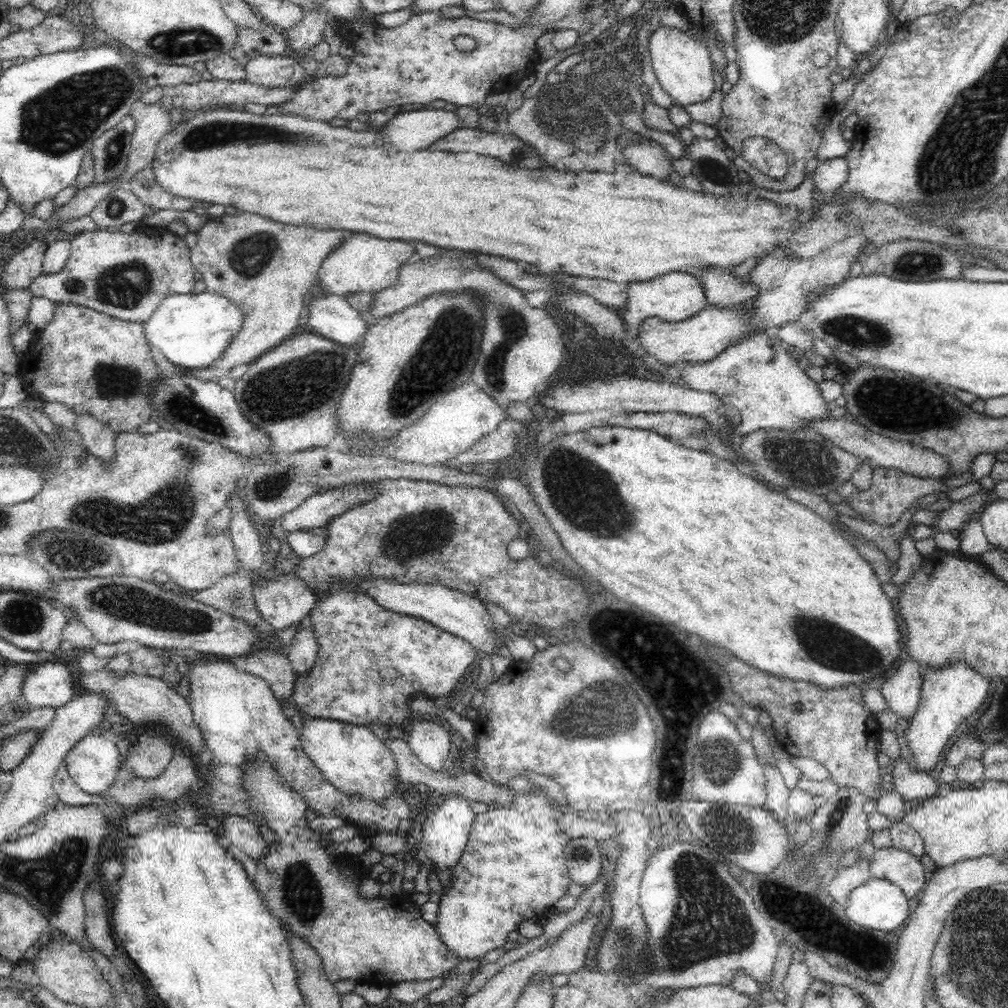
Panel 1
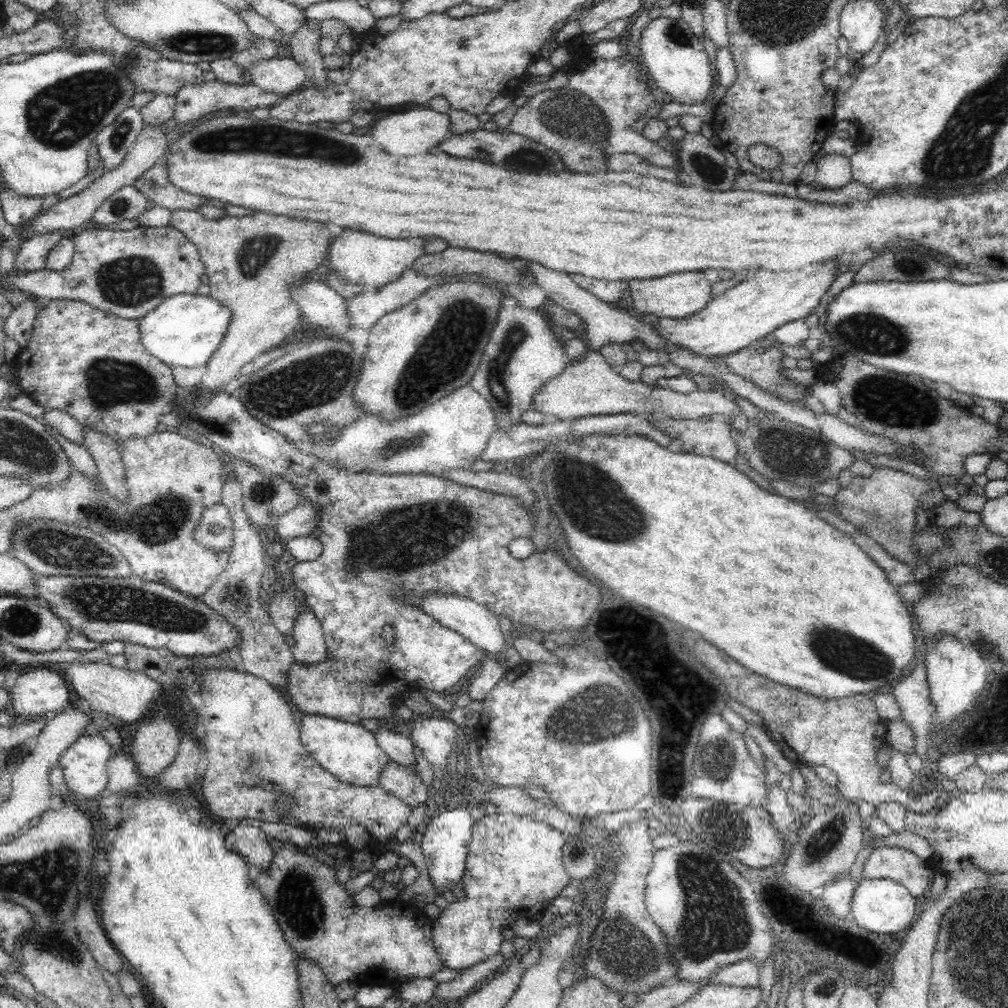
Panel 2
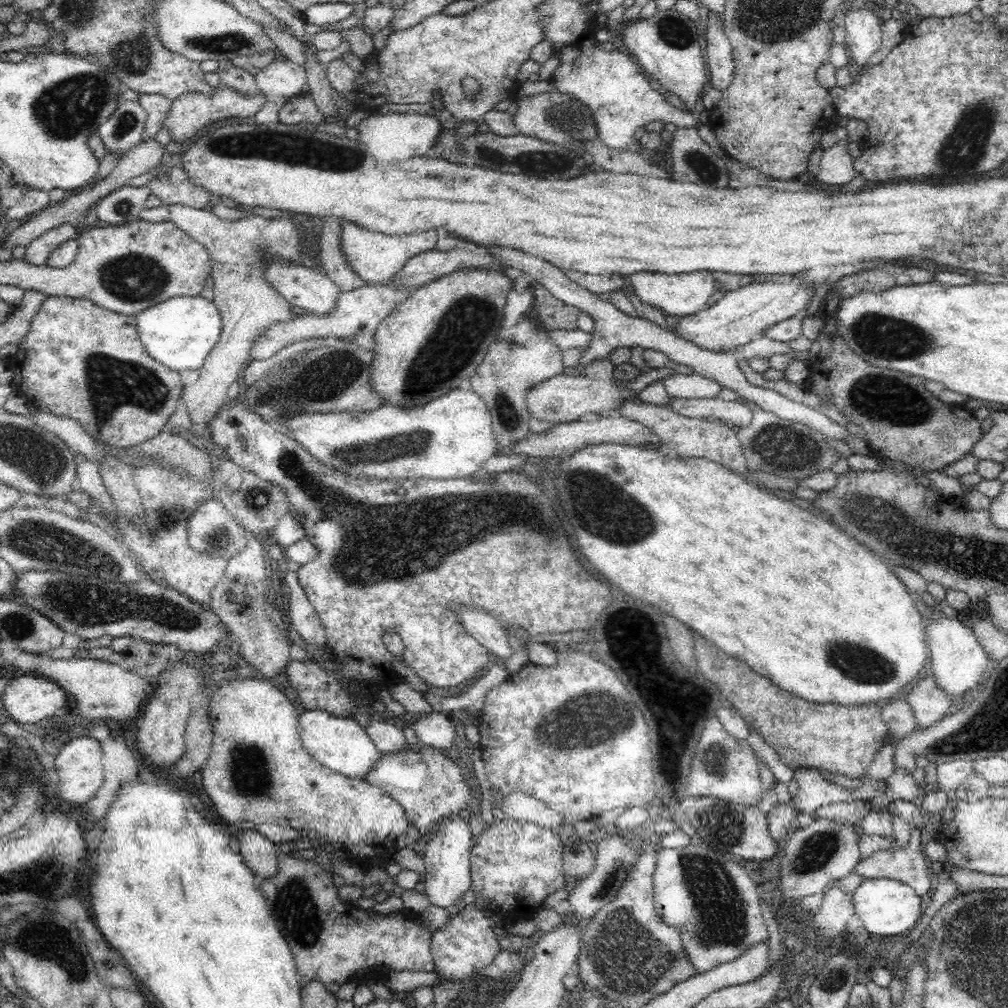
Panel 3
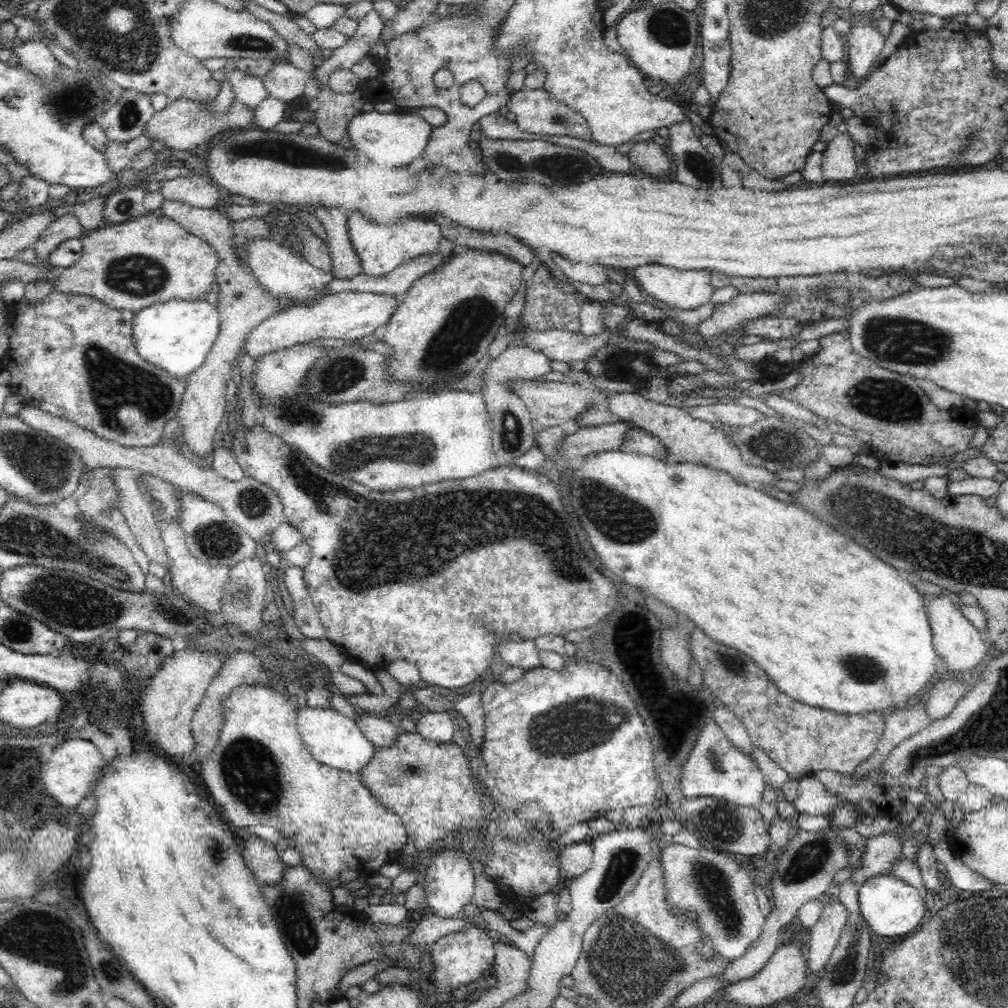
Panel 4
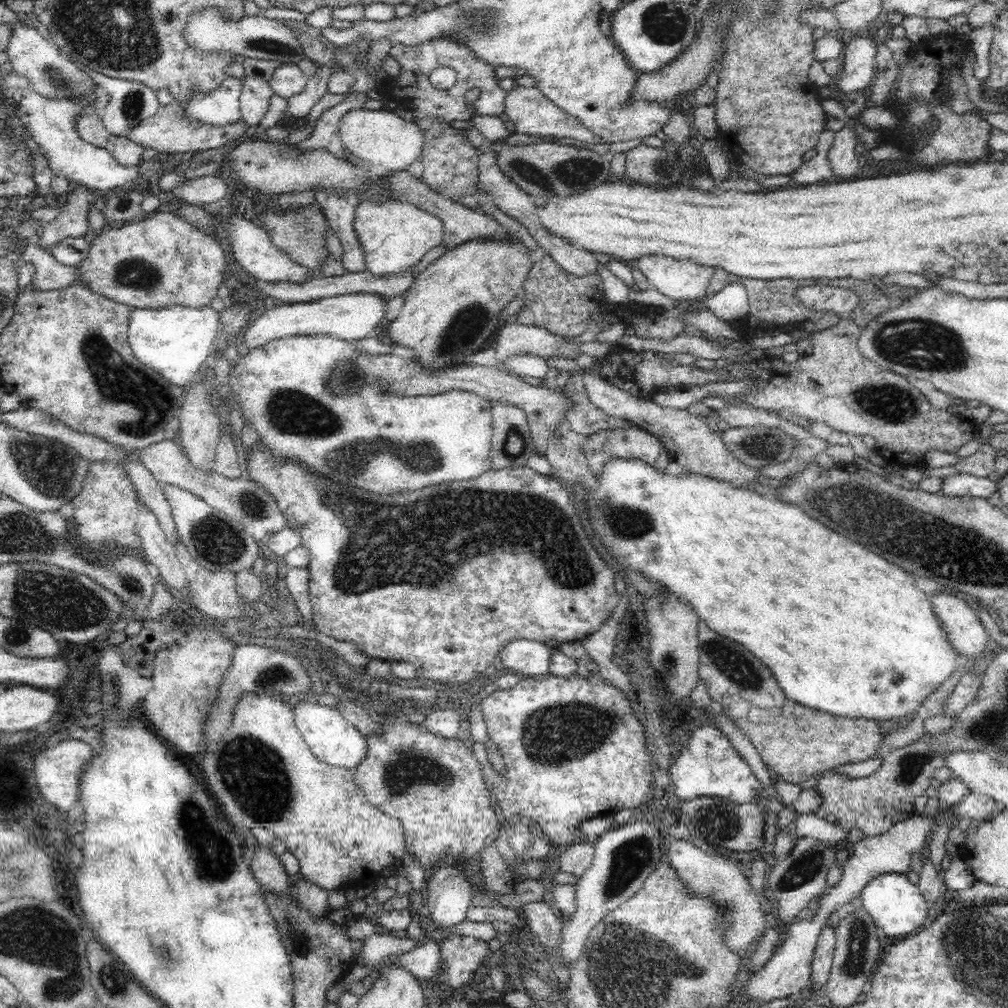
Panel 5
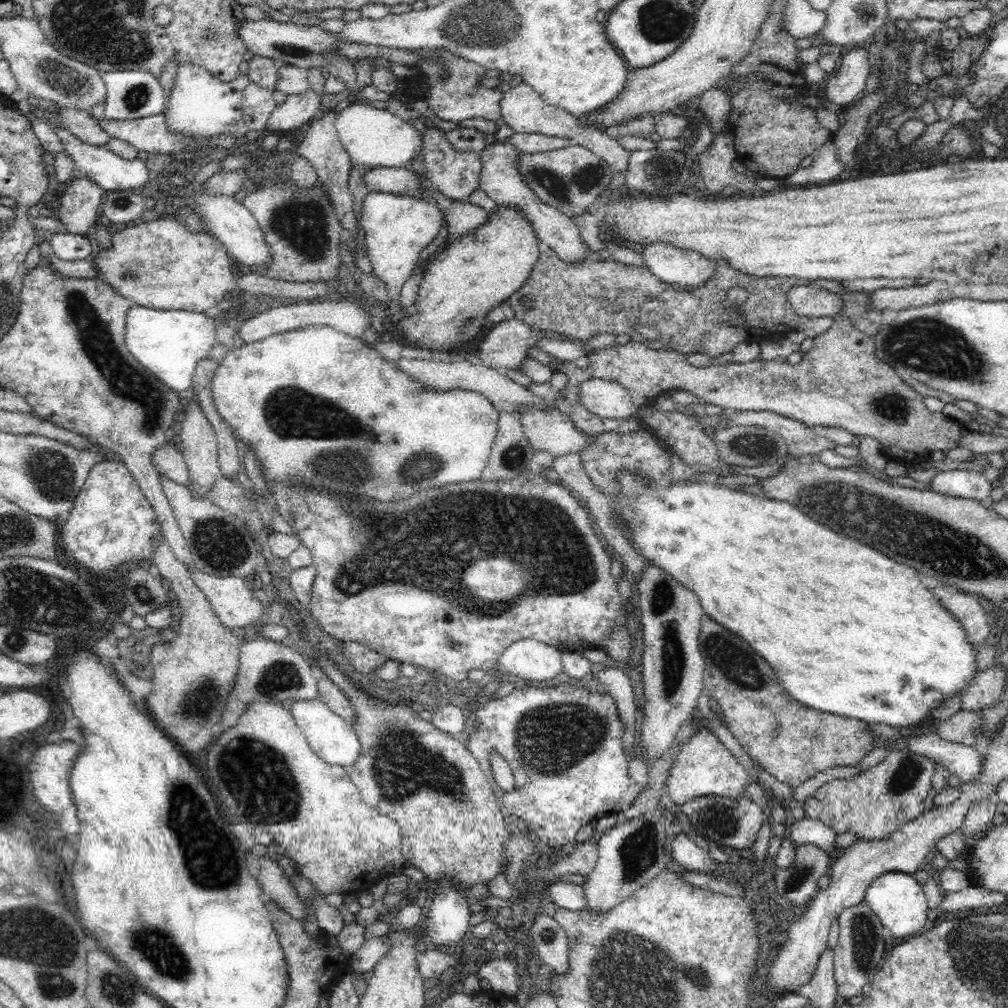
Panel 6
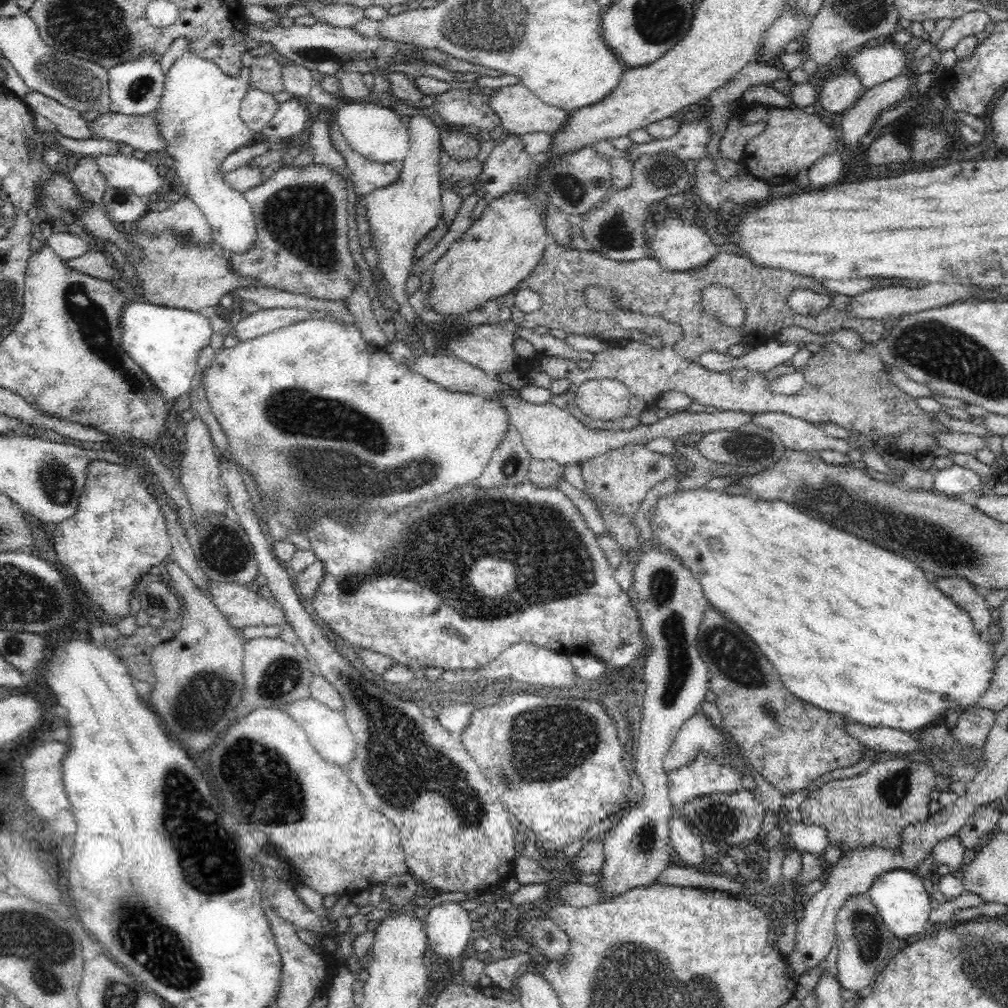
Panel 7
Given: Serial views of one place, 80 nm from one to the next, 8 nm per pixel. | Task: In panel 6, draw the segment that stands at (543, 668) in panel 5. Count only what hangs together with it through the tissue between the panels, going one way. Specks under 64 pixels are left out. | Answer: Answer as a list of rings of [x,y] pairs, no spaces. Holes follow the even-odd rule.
[[[520,639],[505,648],[496,662],[495,670],[528,680],[528,683],[543,684],[563,672],[562,653],[536,639]]]

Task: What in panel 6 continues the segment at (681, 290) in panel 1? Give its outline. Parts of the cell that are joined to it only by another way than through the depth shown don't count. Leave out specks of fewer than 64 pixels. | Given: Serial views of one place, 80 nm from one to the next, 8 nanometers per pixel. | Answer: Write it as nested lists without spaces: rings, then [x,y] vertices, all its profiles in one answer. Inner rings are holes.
[[[656,240],[646,246],[644,262],[660,280],[675,288],[698,288],[714,274],[717,259],[702,256],[695,250]]]

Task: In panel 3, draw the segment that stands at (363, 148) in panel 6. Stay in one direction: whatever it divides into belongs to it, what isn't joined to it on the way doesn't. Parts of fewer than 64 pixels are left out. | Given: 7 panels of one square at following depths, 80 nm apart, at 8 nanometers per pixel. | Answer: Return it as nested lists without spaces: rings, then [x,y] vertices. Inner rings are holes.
[[[391,113],[386,115],[370,114],[362,118],[356,126],[356,140],[360,141],[366,151],[381,163],[392,161],[404,162],[411,158],[422,157],[434,146],[440,134],[440,121],[428,114]]]

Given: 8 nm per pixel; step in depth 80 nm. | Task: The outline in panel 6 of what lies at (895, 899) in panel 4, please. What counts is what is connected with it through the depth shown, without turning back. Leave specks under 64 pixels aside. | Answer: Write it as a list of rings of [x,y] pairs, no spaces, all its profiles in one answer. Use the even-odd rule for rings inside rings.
[[[899,871],[882,874],[872,882],[863,900],[878,916],[880,923],[888,932],[888,937],[898,938],[900,941],[909,939],[917,935],[927,922],[928,900],[924,888],[914,875]]]

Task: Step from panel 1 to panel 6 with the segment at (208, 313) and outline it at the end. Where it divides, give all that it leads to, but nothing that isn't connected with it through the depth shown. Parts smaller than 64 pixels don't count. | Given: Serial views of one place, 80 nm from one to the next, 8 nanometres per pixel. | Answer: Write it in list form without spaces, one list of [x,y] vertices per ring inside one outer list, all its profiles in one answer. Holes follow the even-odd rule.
[[[132,303],[126,316],[125,343],[140,366],[178,395],[191,387],[197,362],[209,356],[217,342],[216,321],[196,311],[156,310]]]

